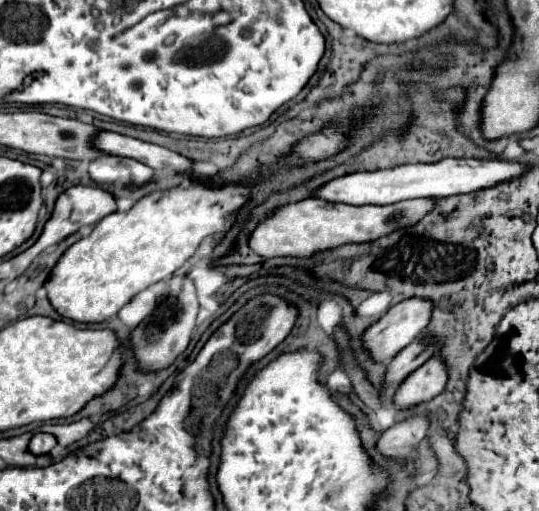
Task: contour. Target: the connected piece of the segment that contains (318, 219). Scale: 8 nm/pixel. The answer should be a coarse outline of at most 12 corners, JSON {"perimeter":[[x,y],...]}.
{"perimeter":[[303,199],[249,235],[259,257],[309,257],[417,223],[431,199]]}

